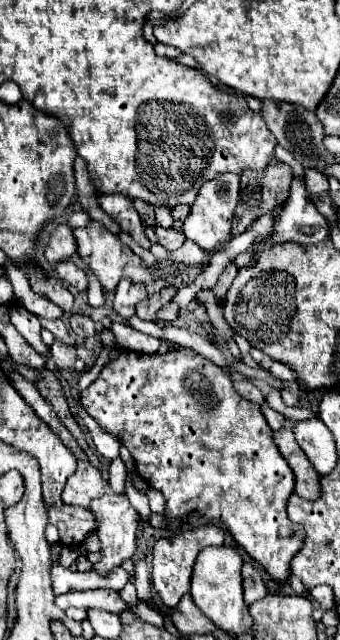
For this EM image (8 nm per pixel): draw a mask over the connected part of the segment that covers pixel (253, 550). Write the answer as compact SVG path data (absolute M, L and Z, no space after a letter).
M118 347L118 357L112 359L106 367L104 367L108 373L100 373L96 381L90 383L88 389L84 389L80 393L80 403L82 407L86 409L88 415L92 415L106 431L114 433L116 437L120 437L120 441L126 445L126 449L130 451L130 455L134 457L136 461L136 471L142 479L146 479L146 483L150 483L150 487L158 489L164 499L166 499L166 513L164 517L168 519L170 523L170 529L178 529L178 523L180 523L180 517L186 517L188 513L192 511L200 511L202 517L210 519L210 521L222 521L226 525L226 529L232 533L232 537L236 539L236 543L252 557L256 559L270 577L274 577L276 581L284 583L288 577L290 577L290 559L302 549L304 545L304 529L296 523L292 523L286 515L286 503L288 503L288 497L292 495L292 489L294 489L294 475L290 475L290 467L288 463L282 459L278 447L274 447L274 441L272 441L272 429L268 427L262 411L260 411L260 405L256 403L250 403L246 399L242 399L236 391L234 391L234 385L232 385L232 379L228 375L228 371L224 371L222 367L214 365L210 359L202 357L200 353L188 349L188 347L174 347L170 349L168 353L160 355L160 353L152 353L152 355L146 355L146 353L138 353L138 351L130 351L130 349L122 349Z

